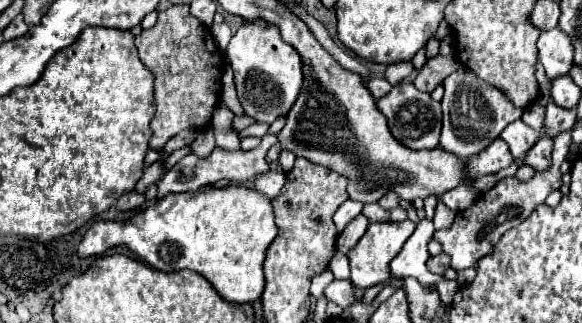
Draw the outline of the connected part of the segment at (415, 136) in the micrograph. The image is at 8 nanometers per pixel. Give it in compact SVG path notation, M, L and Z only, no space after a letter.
M395 84L391 94L377 100L379 112L387 118L389 130L397 142L411 150L437 148L439 146L439 126L441 126L441 104L431 100L427 92L415 90L413 84Z

